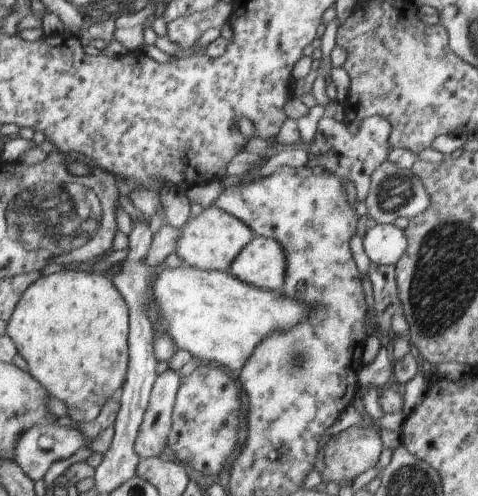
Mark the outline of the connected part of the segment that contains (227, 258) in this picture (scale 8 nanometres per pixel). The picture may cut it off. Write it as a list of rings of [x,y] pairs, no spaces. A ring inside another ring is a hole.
[[[217,207],[203,209],[195,218],[188,218],[186,224],[179,230],[180,237],[175,246],[175,255],[190,267],[221,272],[228,270],[241,249],[255,237],[254,232],[246,223]]]

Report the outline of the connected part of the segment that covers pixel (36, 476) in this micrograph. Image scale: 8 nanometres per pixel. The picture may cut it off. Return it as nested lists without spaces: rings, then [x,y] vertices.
[[[72,423],[68,426],[56,424],[35,425],[18,436],[14,448],[13,462],[32,480],[41,480],[52,462],[65,460],[84,446],[84,434]]]

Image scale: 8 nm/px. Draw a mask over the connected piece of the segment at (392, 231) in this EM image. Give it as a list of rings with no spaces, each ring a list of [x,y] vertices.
[[[376,223],[362,237],[364,253],[376,265],[394,265],[406,252],[406,233],[393,223]]]

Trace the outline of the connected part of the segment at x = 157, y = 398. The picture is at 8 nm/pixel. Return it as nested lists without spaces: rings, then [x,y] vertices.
[[[169,369],[156,376],[153,381],[133,445],[141,460],[161,456],[160,451],[166,444],[171,426],[172,406],[179,381],[180,377]]]

